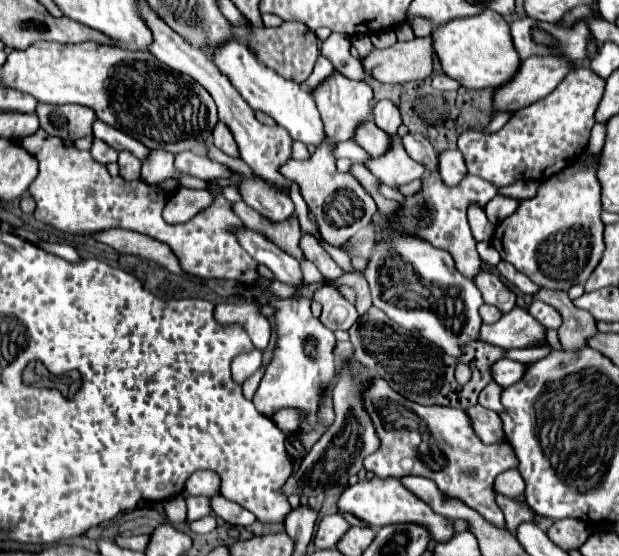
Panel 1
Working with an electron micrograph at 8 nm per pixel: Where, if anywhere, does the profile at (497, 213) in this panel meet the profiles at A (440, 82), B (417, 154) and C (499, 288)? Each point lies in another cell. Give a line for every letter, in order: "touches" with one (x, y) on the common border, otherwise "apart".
A: apart
B: apart
C: apart

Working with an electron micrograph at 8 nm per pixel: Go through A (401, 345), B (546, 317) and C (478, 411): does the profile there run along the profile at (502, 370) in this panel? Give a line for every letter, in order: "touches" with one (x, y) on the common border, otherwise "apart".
A: touches (491, 365)
B: apart
C: apart

